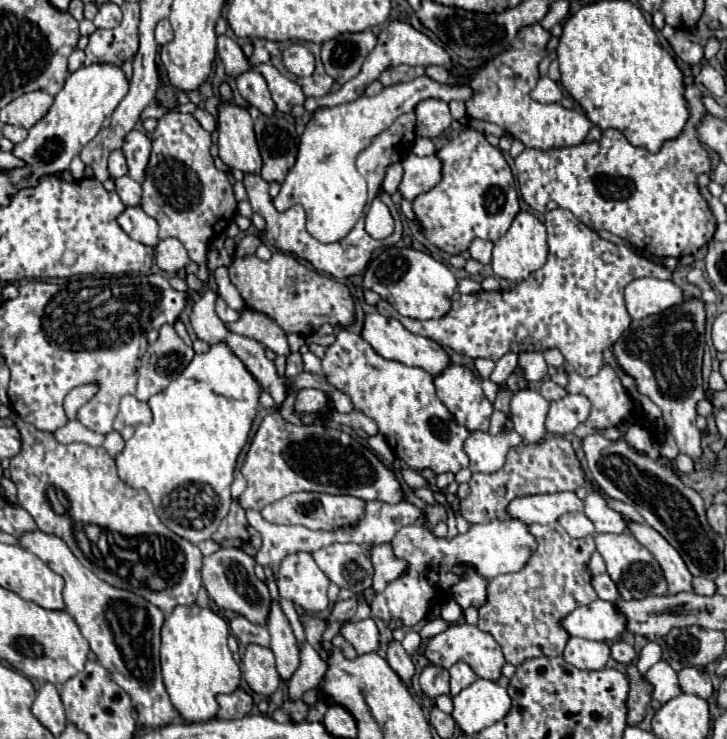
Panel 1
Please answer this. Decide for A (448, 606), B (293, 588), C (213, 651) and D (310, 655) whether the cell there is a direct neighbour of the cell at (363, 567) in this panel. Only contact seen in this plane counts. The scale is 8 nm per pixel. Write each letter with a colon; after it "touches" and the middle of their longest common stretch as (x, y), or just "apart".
A: apart
B: touches (320, 568)
C: apart
D: apart

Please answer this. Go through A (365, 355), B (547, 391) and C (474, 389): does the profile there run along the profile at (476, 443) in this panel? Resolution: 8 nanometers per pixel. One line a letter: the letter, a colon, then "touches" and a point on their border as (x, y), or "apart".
A: touches (465, 451)
B: apart
C: touches (479, 430)

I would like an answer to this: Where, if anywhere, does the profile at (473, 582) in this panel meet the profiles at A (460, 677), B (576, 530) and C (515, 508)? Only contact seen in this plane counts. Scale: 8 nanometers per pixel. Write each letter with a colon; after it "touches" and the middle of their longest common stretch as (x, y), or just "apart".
A: apart
B: apart
C: apart

